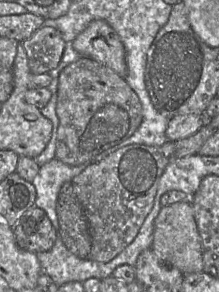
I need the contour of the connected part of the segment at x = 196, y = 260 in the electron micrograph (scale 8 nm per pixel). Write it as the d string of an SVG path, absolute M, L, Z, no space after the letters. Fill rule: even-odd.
M175 202L162 206L154 223L152 250L164 263L184 275L203 271L203 246L194 217L192 203Z

